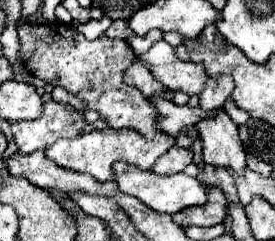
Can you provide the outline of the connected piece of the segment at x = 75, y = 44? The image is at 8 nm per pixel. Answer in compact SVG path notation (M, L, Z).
M23 23L17 27L19 43L21 43L21 61L29 67L33 77L43 79L45 83L57 87L61 85L69 93L79 95L87 101L89 109L95 109L101 119L109 123L113 129L135 129L147 139L153 139L157 129L157 109L141 95L139 89L133 89L123 83L123 71L135 61L135 53L121 39L109 39L101 35L95 41L87 41L77 29L71 25L31 25Z

